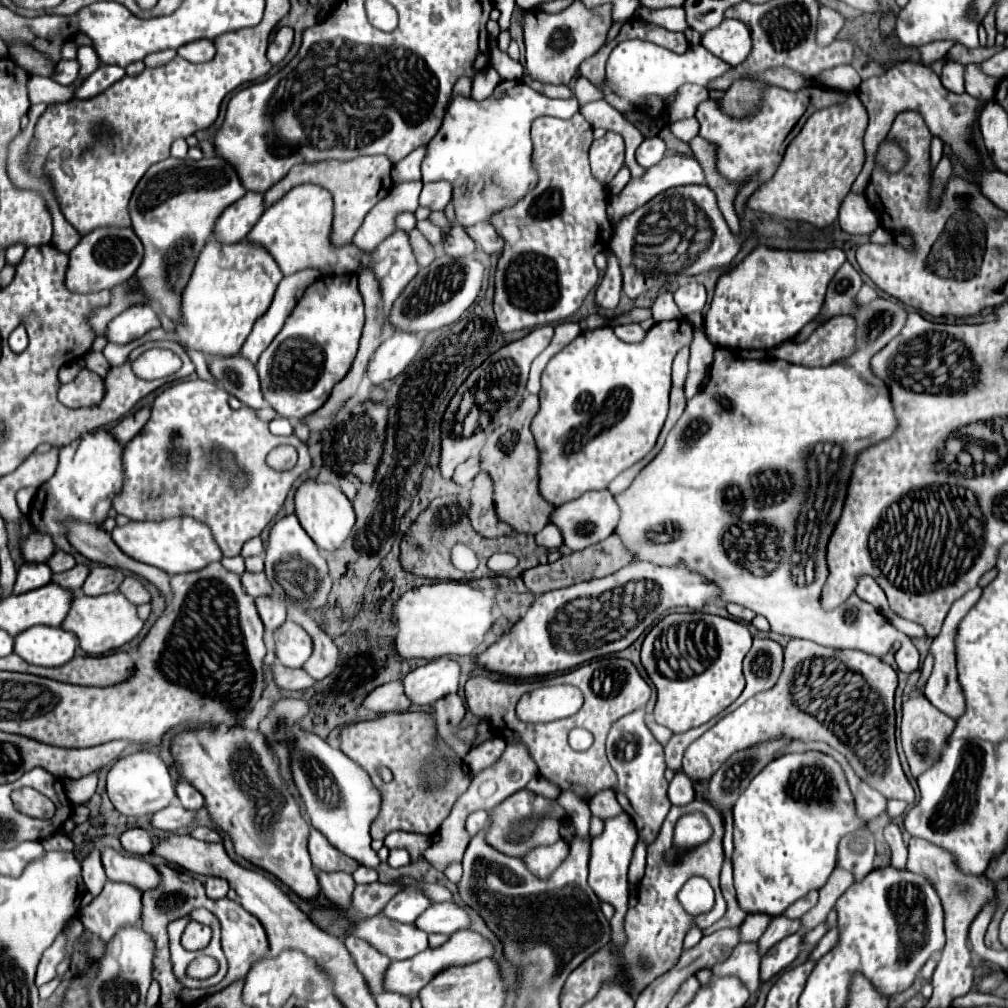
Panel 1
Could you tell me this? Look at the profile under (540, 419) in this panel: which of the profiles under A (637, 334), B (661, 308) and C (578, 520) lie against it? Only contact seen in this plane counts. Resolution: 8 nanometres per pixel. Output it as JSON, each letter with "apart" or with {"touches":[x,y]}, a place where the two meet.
{"A":{"touches":[625,340]},"B":{"touches":[668,319]},"C":{"touches":[581,496]}}

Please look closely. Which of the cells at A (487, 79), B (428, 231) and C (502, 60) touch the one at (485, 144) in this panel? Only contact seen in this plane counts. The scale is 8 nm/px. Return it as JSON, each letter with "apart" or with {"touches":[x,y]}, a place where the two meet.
{"A":{"touches":[487,96]},"B":"apart","C":{"touches":[511,79]}}

